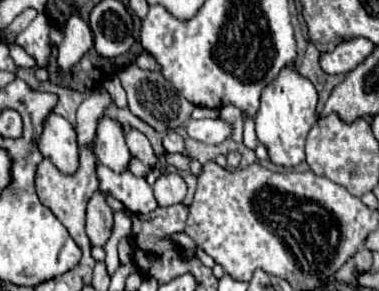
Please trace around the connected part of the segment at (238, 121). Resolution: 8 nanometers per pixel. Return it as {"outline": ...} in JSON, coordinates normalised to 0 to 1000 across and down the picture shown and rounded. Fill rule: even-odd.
{"outline":[[[596,357],[586,378],[580,378],[580,405],[617,426],[617,460],[612,460],[612,481],[623,488],[639,488],[639,385],[617,364],[617,357]]]}

